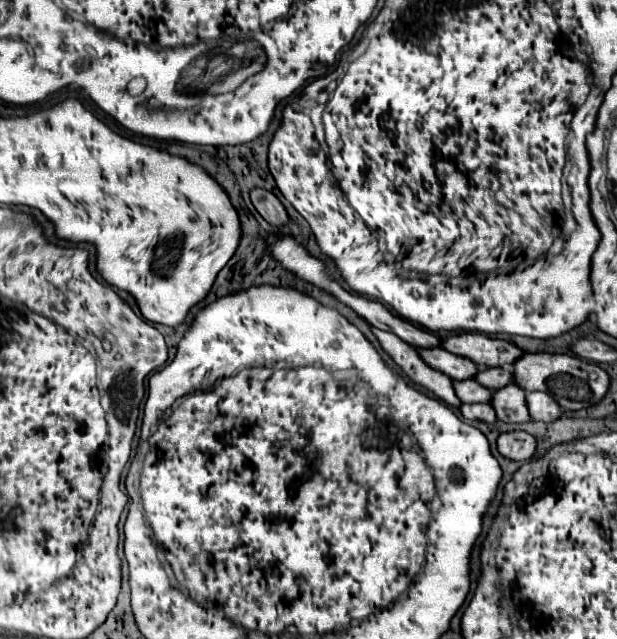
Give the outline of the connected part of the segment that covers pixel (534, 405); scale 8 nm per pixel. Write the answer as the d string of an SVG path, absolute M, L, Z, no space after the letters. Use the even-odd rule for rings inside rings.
M529 392L527 394L527 404L533 420L541 422L555 422L563 416L563 408L559 406L557 400L547 396L545 392Z

